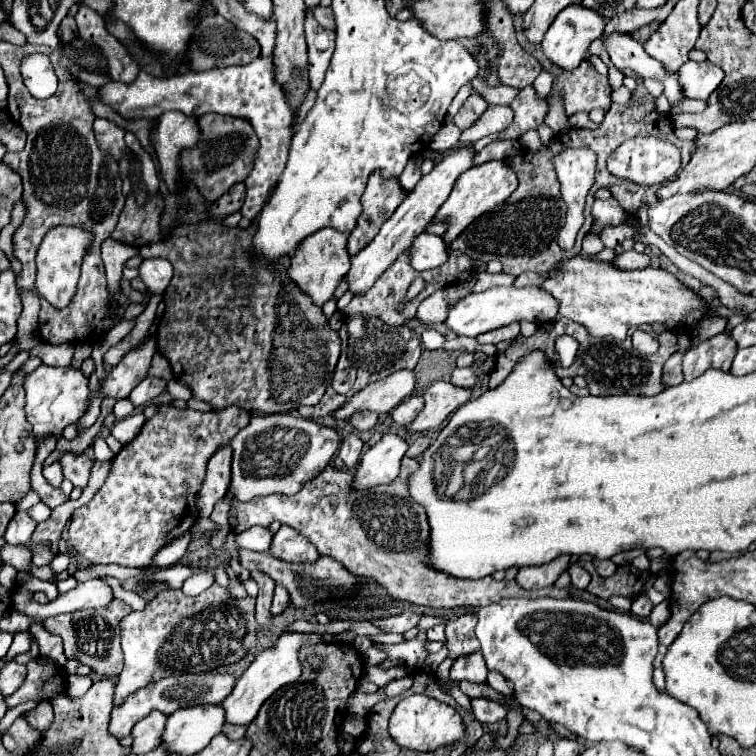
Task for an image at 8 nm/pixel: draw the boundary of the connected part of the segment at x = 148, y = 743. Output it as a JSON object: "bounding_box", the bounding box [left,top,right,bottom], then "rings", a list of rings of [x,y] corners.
{"bounding_box":[131,710,167,754],"rings":[[[155,710],[155,712],[147,714],[143,720],[139,720],[135,724],[135,728],[131,730],[133,754],[147,754],[147,752],[155,750],[161,744],[165,722],[167,722],[167,714],[163,714],[159,710]]]}

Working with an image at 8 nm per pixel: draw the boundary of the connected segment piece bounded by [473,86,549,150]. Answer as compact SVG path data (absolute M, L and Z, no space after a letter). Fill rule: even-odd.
M531 86L531 88L523 88L519 92L519 96L511 102L511 108L515 112L511 126L503 132L497 132L497 134L491 134L487 138L477 140L473 144L475 150L481 150L483 146L487 146L493 140L517 140L527 130L537 130L549 112L549 102L547 102L547 98L539 100L535 88Z

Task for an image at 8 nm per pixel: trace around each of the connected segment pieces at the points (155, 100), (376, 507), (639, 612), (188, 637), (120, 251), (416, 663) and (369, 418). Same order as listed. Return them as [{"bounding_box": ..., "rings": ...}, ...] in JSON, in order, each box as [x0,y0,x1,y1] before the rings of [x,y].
[{"bounding_box":[99,58,291,220],"rings":[[[257,58],[247,66],[229,66],[229,68],[215,68],[205,72],[183,72],[175,76],[151,76],[147,72],[139,72],[135,82],[123,84],[123,82],[107,82],[99,88],[99,100],[113,108],[119,116],[125,120],[149,120],[157,118],[165,110],[181,110],[185,114],[207,114],[207,112],[219,112],[229,116],[243,116],[247,118],[257,136],[259,136],[259,154],[255,158],[255,168],[247,176],[247,198],[241,208],[243,216],[253,220],[259,210],[263,208],[263,202],[271,190],[273,184],[277,184],[285,162],[289,154],[289,142],[291,142],[291,108],[287,104],[287,98],[281,90],[281,86],[275,82],[273,76],[273,62],[271,58]]]},{"bounding_box":[229,456,569,608],"rings":[[[405,456],[401,462],[401,474],[391,484],[375,486],[375,494],[373,494],[373,488],[355,490],[353,476],[349,470],[337,470],[333,466],[327,466],[317,478],[307,482],[295,498],[285,496],[285,494],[271,494],[271,496],[249,500],[249,502],[235,500],[235,504],[231,504],[229,524],[231,524],[233,532],[241,532],[251,526],[269,526],[275,520],[281,524],[287,524],[287,526],[295,528],[297,532],[301,532],[305,538],[309,538],[321,556],[331,556],[331,558],[343,562],[349,572],[371,578],[377,584],[385,586],[393,598],[407,600],[413,604],[425,604],[425,606],[433,606],[433,608],[455,608],[455,606],[485,606],[499,598],[541,598],[541,596],[569,598],[569,590],[557,588],[557,586],[547,586],[541,590],[525,590],[525,588],[519,588],[519,584],[515,580],[497,582],[491,576],[487,576],[483,580],[459,580],[455,576],[447,576],[445,572],[435,572],[435,568],[431,568],[427,562],[429,560],[429,534],[431,534],[429,520],[425,514],[425,508],[421,504],[415,504],[415,500],[411,500],[411,494],[407,488],[407,478],[411,478],[415,468],[419,468],[419,462]]]},{"bounding_box":[631,594,653,618],"rings":[[[641,594],[641,596],[637,596],[637,598],[633,600],[631,614],[639,616],[639,618],[647,618],[647,616],[651,614],[651,610],[653,610],[653,604],[651,604],[651,600],[649,600],[645,594]]]},{"bounding_box":[115,584,259,704],"rings":[[[219,584],[209,586],[195,598],[187,598],[181,590],[159,590],[141,612],[131,612],[119,626],[125,666],[117,680],[115,704],[121,704],[131,692],[149,682],[167,676],[203,674],[227,668],[255,648],[259,632],[255,620],[255,598],[247,596],[235,600],[231,592]]]},{"bounding_box":[101,238,139,302],"rings":[[[109,238],[107,242],[101,244],[101,258],[105,262],[105,270],[107,270],[107,288],[111,292],[111,300],[115,302],[115,296],[121,292],[119,286],[119,272],[123,272],[123,264],[131,258],[137,256],[139,250],[127,244],[121,244],[113,238]]]},{"bounding_box":[373,630,428,668],"rings":[[[420,630],[412,640],[400,644],[373,644],[377,650],[383,648],[390,660],[403,659],[407,666],[422,668],[428,653],[425,650],[426,631]]]},{"bounding_box":[349,412,377,430],"rings":[[[355,412],[355,416],[349,418],[349,424],[355,430],[371,430],[377,422],[377,414],[375,412]]]}]

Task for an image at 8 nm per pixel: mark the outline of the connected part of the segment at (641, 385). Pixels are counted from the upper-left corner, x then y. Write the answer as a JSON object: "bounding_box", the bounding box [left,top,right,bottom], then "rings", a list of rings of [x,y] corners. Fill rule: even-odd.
{"bounding_box":[489,320,689,396],"rings":[[[553,320],[553,322],[547,322],[547,324],[539,324],[537,326],[537,332],[529,338],[525,338],[523,334],[517,336],[517,340],[511,340],[511,346],[505,350],[505,352],[499,352],[495,356],[495,366],[489,374],[489,388],[495,388],[499,386],[505,376],[513,370],[515,366],[515,360],[529,354],[531,350],[539,348],[539,350],[545,350],[547,356],[551,358],[553,356],[553,340],[561,334],[569,334],[573,338],[579,340],[579,352],[577,352],[577,360],[573,362],[573,366],[569,368],[559,368],[559,374],[561,376],[583,376],[587,380],[587,388],[593,396],[609,396],[609,394],[641,394],[641,396],[655,396],[657,392],[663,392],[667,386],[663,384],[663,376],[661,376],[661,370],[663,370],[663,364],[667,362],[667,358],[679,348],[687,348],[689,346],[689,336],[687,336],[687,330],[667,330],[663,334],[655,334],[653,328],[647,330],[651,336],[655,336],[659,340],[659,350],[651,356],[645,356],[645,354],[639,354],[633,346],[631,346],[631,338],[623,340],[623,342],[617,342],[617,340],[595,340],[595,336],[591,336],[581,324],[575,324],[573,320]]]}

